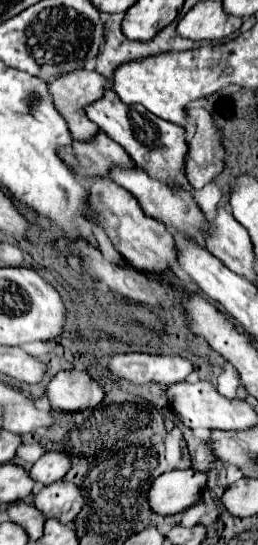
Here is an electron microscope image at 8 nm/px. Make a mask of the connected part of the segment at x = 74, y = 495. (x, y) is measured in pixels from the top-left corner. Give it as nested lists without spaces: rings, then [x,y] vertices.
[[[59,480],[57,484],[43,486],[35,494],[33,504],[47,518],[55,518],[61,524],[69,524],[75,520],[77,512],[81,512],[83,498],[81,498],[81,490],[75,484]]]

